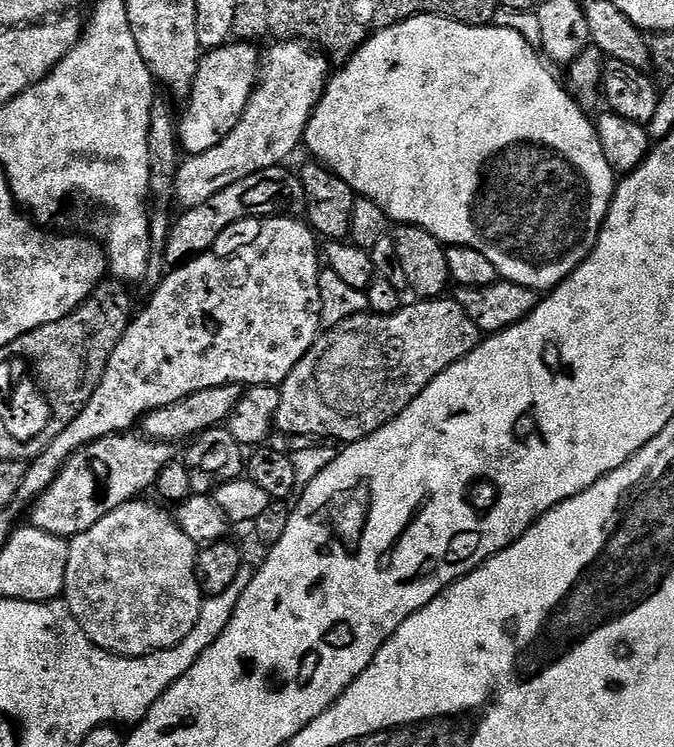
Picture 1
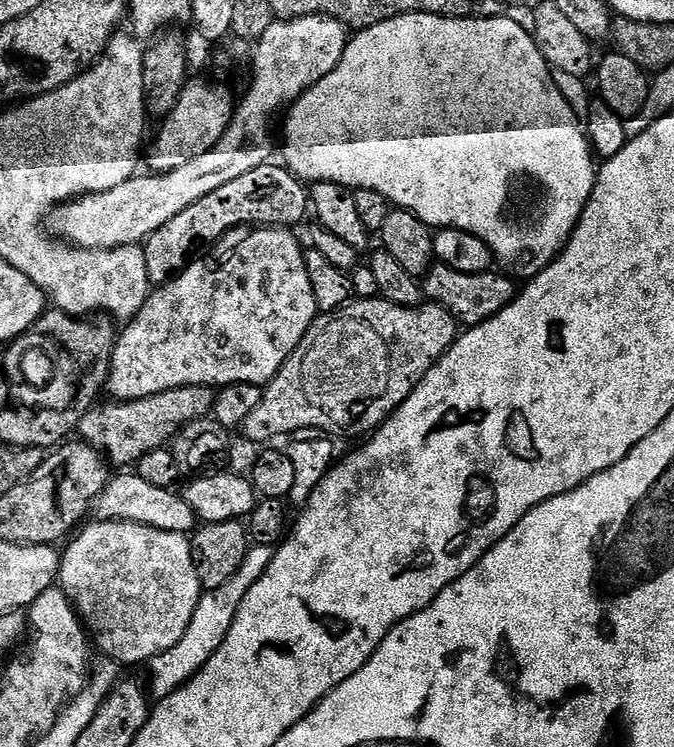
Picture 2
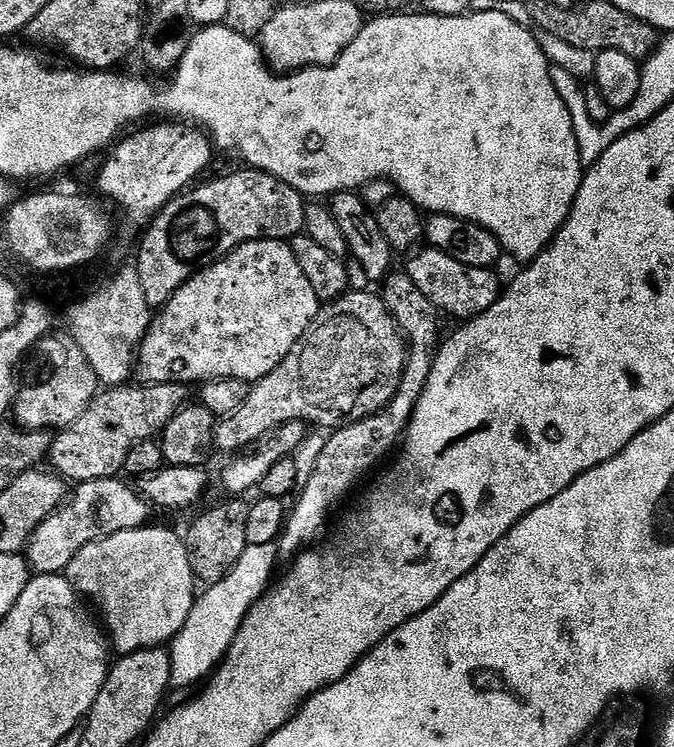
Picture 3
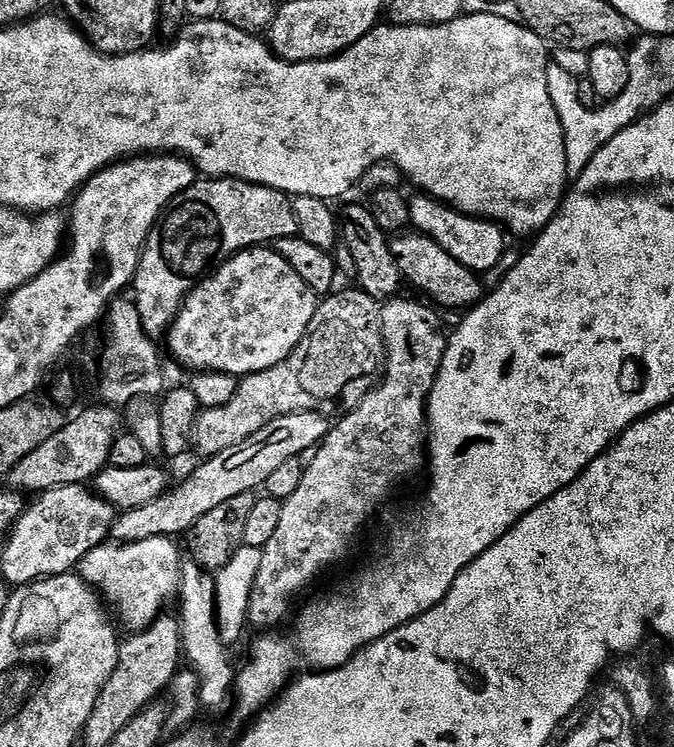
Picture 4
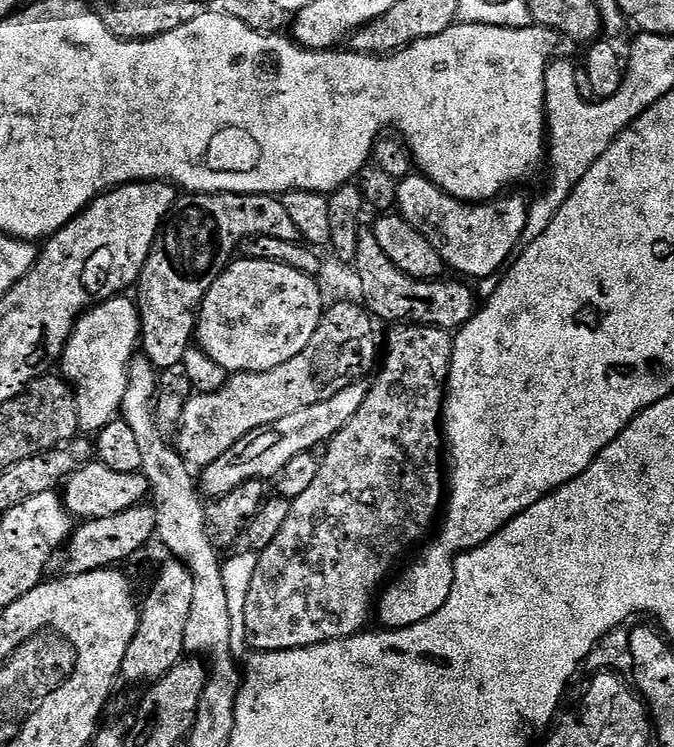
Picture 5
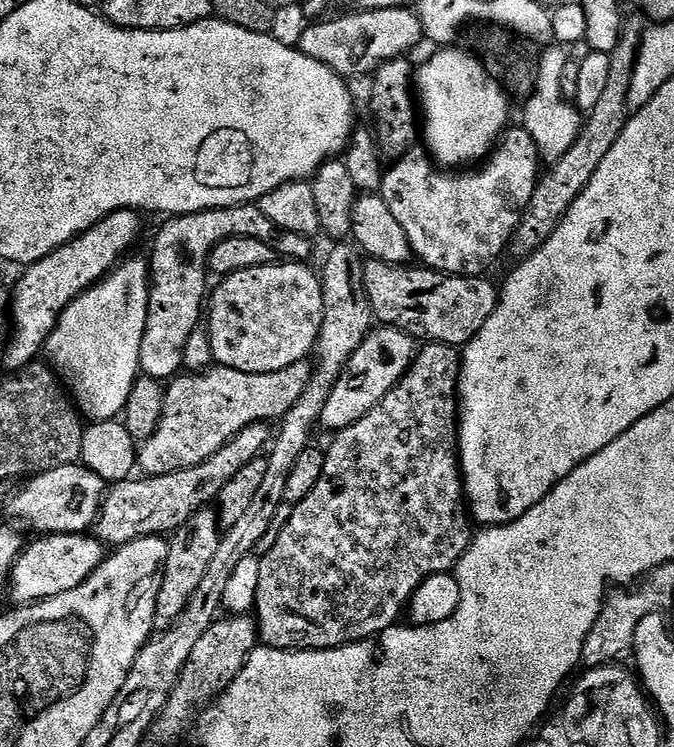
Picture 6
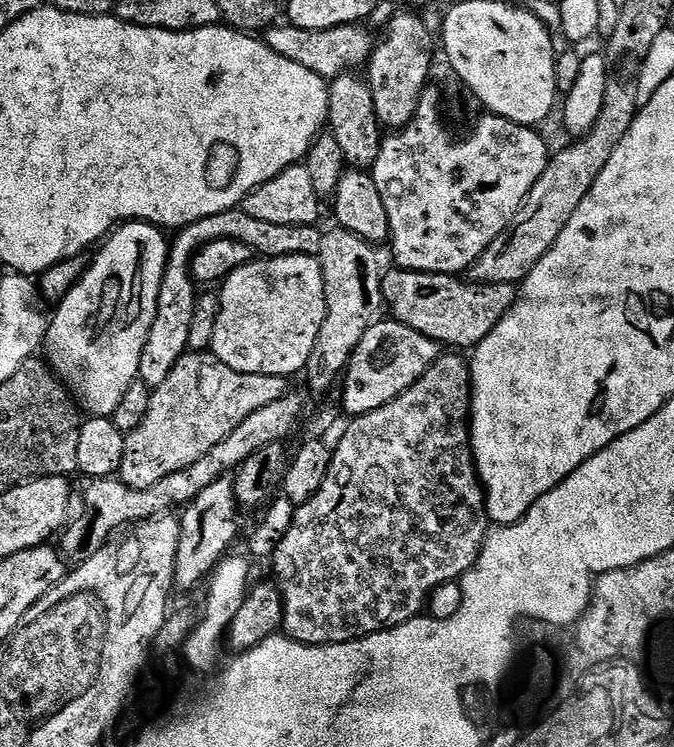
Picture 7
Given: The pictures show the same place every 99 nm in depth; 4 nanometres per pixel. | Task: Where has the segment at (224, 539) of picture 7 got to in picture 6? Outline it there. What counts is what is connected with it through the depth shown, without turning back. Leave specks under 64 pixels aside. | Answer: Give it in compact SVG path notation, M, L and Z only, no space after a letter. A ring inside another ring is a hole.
M215 507L200 508L185 522L168 546L168 557L164 563L164 571L160 577L160 589L156 599L157 617L175 618L186 610L194 590L198 590L198 585L202 582L202 577L210 567L210 561L220 545L222 535L222 525Z

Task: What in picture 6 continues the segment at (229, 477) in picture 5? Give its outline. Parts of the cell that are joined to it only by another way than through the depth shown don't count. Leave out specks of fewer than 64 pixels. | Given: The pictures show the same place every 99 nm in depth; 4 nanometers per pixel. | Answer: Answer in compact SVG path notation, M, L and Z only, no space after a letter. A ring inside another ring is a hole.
M383 326L373 327L362 346L351 349L352 357L340 375L339 382L330 394L330 402L326 402L326 410L322 417L323 427L339 430L349 428L354 422L366 418L374 406L390 394L395 384L408 373L418 351L417 341L397 328Z

